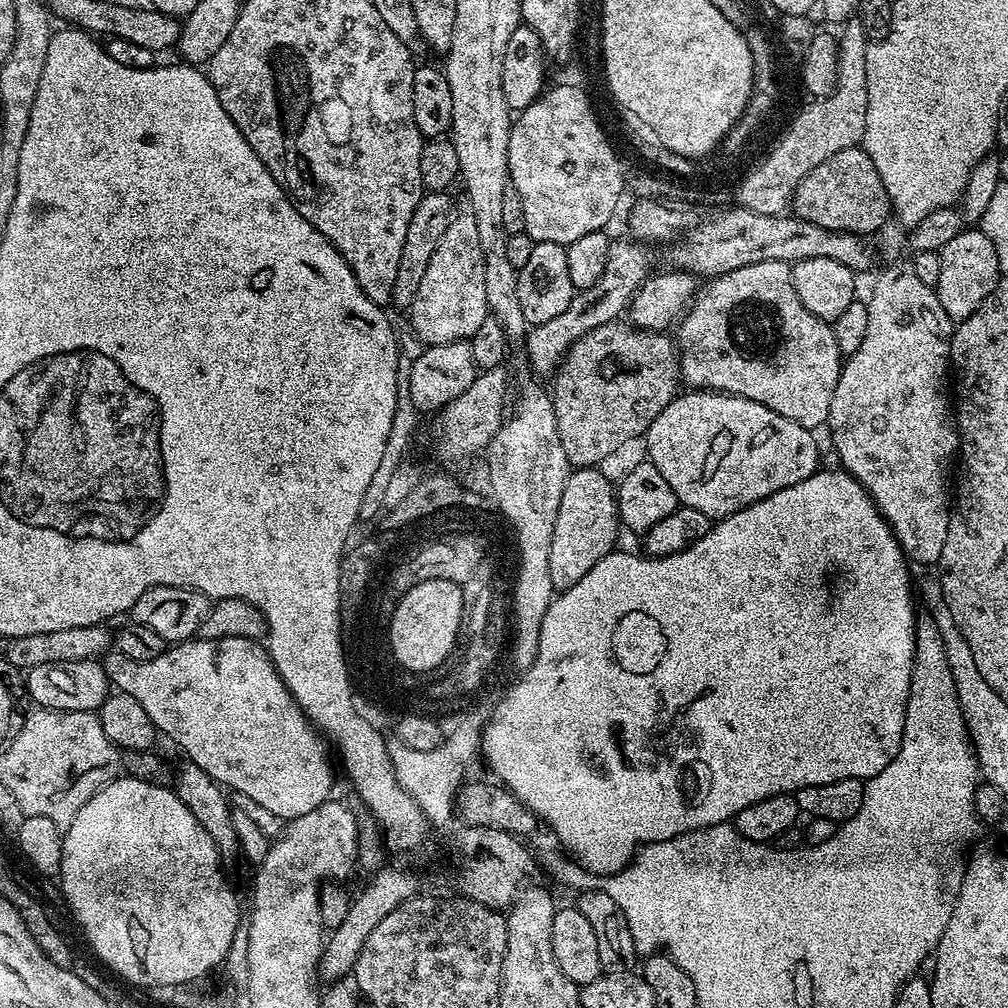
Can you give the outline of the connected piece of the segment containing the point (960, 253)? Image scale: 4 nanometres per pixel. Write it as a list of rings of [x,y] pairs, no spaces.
[[[962,230],[938,251],[942,262],[934,289],[938,302],[942,302],[942,310],[946,310],[953,322],[970,318],[970,314],[982,306],[986,294],[990,294],[1002,279],[994,244],[981,230]]]

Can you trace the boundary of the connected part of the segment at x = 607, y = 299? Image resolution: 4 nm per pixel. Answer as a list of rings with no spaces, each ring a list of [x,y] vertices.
[[[618,238],[612,240],[606,270],[602,270],[602,278],[598,278],[594,286],[579,289],[573,295],[566,311],[558,314],[558,318],[550,318],[550,322],[542,322],[539,326],[529,327],[526,333],[528,360],[538,375],[547,377],[555,373],[573,340],[582,338],[592,328],[608,324],[625,315],[636,289],[644,283],[648,272],[645,245],[628,240],[618,240]]]

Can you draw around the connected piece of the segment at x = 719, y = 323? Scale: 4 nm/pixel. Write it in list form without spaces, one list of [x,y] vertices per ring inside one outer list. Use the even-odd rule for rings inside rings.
[[[767,260],[742,266],[725,276],[707,281],[692,297],[678,327],[674,344],[678,349],[678,376],[692,390],[711,390],[758,402],[782,418],[790,418],[813,430],[827,425],[830,398],[842,367],[842,354],[832,333],[832,324],[820,320],[802,306],[792,281],[789,261]]]

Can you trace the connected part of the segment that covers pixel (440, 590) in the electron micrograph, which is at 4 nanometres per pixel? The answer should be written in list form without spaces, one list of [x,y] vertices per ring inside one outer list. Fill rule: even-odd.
[[[430,580],[422,586],[414,587],[404,608],[396,611],[396,624],[392,624],[392,640],[396,640],[396,656],[412,668],[428,668],[434,664],[437,668],[453,655],[452,647],[456,644],[456,635],[460,632],[460,623],[466,620],[465,589],[452,580]]]

